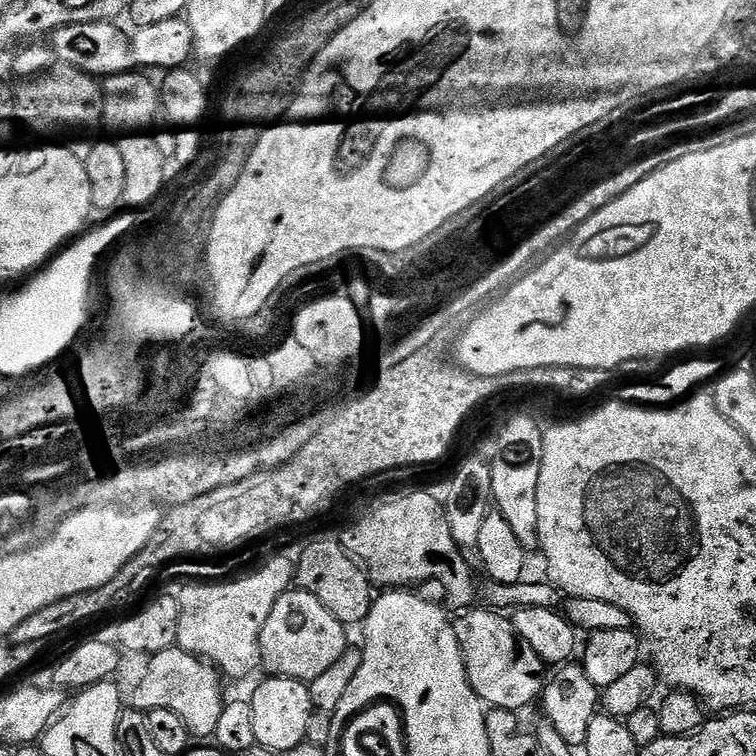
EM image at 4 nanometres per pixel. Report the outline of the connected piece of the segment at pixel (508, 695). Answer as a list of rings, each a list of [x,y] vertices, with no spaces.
[[[480,606],[468,610],[459,621],[455,621],[458,646],[464,655],[464,665],[470,686],[489,709],[501,708],[507,712],[519,713],[544,695],[546,665],[534,650],[520,642],[507,615]]]

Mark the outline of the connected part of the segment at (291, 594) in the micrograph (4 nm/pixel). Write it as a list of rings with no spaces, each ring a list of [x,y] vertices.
[[[289,590],[274,602],[274,610],[270,610],[270,618],[266,618],[266,626],[262,626],[260,635],[260,664],[265,673],[274,676],[285,676],[291,680],[310,682],[318,678],[318,674],[330,670],[338,658],[349,651],[346,625],[334,618],[314,594],[299,590]]]

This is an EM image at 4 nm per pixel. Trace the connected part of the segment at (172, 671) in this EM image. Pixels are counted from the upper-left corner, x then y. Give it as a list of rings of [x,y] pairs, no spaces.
[[[179,646],[161,648],[153,651],[151,656],[152,661],[149,662],[148,669],[141,674],[140,681],[132,692],[131,707],[145,714],[155,708],[170,710],[178,714],[178,718],[182,718],[193,737],[215,737],[218,718],[222,718],[226,703],[224,692],[220,689],[221,677],[217,669]]]

